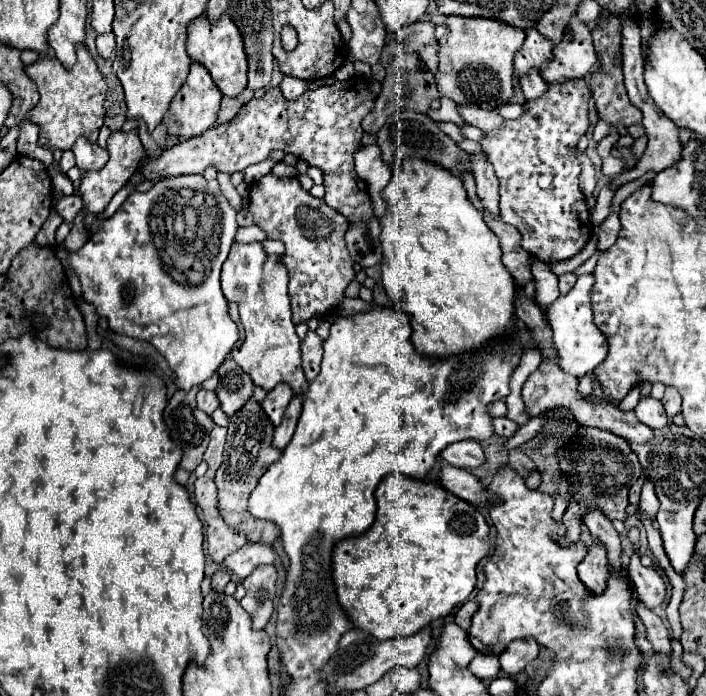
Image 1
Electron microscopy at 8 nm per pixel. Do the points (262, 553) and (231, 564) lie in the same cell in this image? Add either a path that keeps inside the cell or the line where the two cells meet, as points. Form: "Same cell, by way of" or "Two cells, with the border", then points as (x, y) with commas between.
Same cell, by way of (239, 558)

